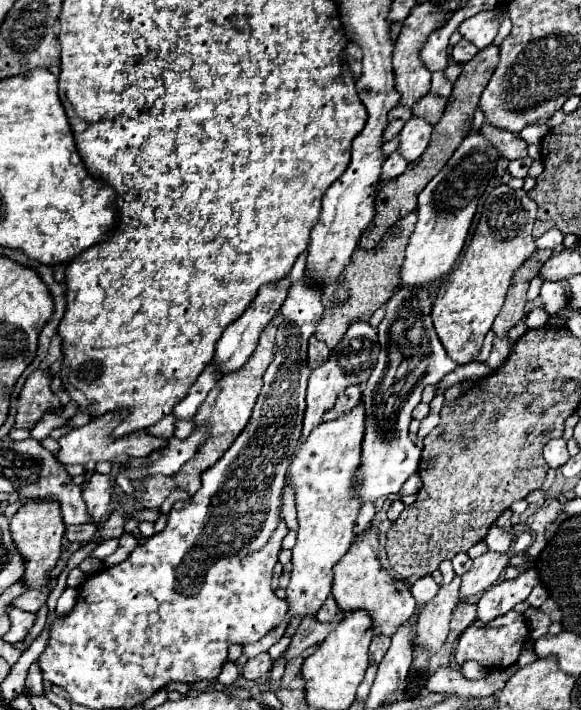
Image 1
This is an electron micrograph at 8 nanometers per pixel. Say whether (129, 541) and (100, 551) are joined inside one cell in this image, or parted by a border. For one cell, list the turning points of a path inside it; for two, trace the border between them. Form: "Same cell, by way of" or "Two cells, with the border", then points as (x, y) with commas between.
Two cells, with the border (103, 562), (110, 555), (113, 555), (116, 552), (116, 549), (118, 549), (119, 547), (119, 539)

